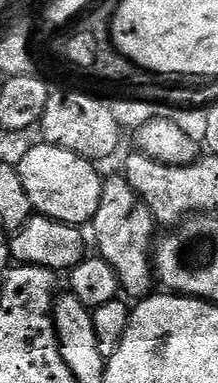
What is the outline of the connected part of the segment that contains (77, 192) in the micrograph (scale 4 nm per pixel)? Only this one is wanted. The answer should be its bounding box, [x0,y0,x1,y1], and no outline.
[17,145,104,227]

